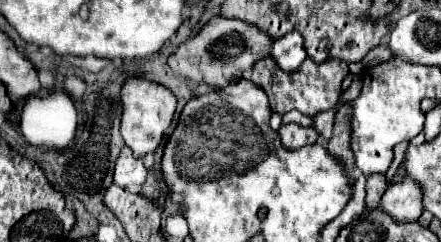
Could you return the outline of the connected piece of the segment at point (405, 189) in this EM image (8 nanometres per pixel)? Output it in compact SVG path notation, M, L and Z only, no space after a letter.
M408 176L404 182L388 186L382 196L382 210L394 214L398 222L418 220L422 214L422 186Z

